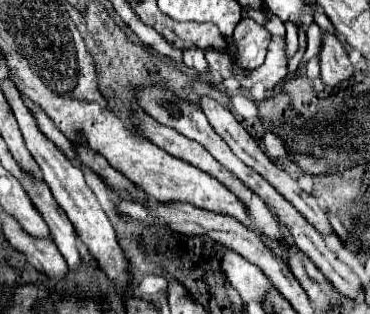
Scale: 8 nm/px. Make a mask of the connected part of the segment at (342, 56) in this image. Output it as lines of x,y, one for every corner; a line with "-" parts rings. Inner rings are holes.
324,31
322,47
320,47
320,65
322,65
320,77
330,87
352,77
354,67
348,61
348,53
344,49
344,43
338,39
338,35

